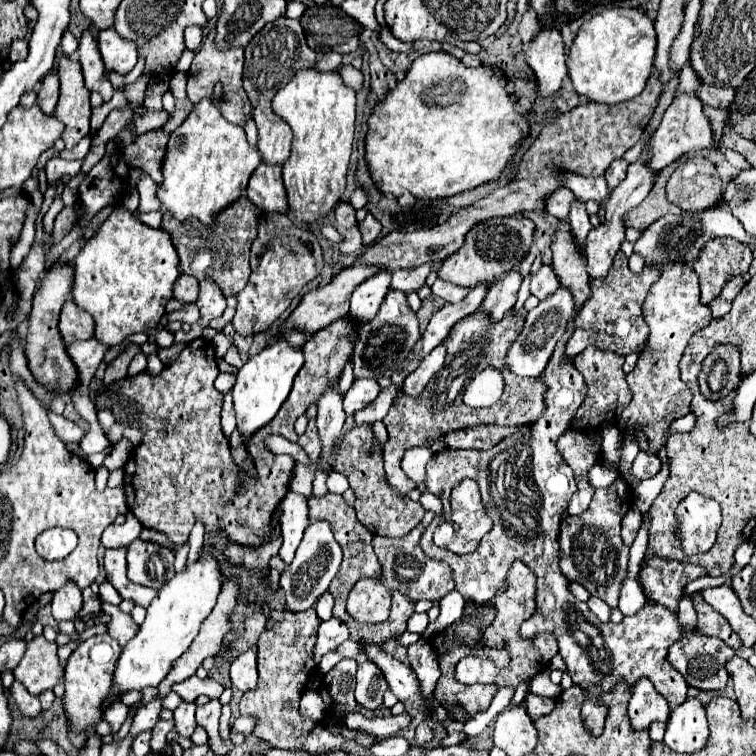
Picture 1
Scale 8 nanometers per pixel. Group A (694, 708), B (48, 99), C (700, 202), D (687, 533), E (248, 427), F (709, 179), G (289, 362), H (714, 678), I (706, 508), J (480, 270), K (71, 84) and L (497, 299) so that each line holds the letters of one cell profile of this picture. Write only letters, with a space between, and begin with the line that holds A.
A
B
C F
D I
E G
H
J
K
L

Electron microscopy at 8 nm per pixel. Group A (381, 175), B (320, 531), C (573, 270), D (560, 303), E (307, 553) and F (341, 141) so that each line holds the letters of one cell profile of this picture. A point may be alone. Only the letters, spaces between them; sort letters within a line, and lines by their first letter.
A
B E
C
D
F

